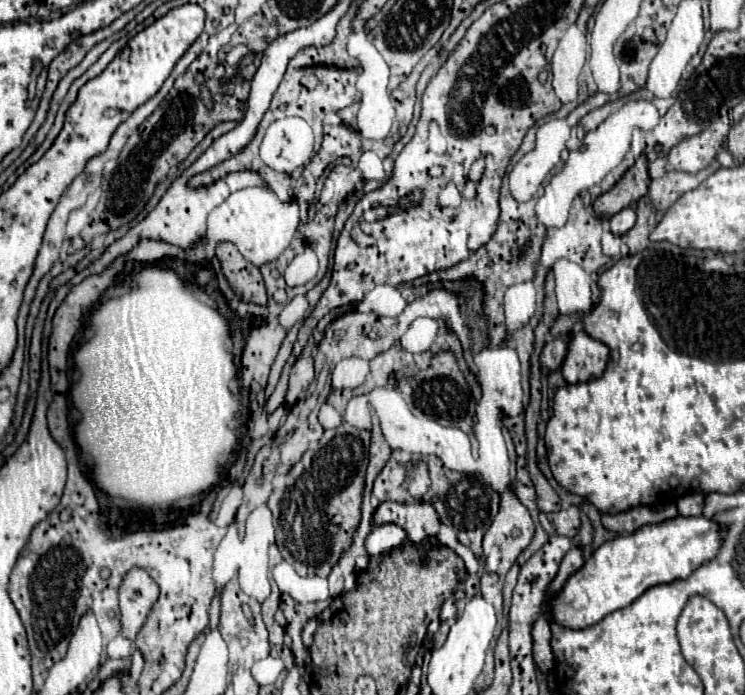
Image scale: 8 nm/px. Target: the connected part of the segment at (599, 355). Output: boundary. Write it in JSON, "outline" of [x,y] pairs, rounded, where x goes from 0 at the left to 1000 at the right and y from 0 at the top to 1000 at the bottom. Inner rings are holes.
{"outline":[[[773,475],[762,492],[762,509],[754,524],[754,541],[762,553],[789,550],[808,541],[813,521],[816,501],[808,492],[792,486],[787,478]]]}

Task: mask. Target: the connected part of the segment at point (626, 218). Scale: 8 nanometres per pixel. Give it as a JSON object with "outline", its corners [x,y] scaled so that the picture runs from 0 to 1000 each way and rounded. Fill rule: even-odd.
{"outline":[[[840,296],[838,302],[832,302],[830,308],[824,308],[819,314],[819,328],[824,337],[838,337],[840,331],[846,331],[851,325],[851,317],[854,317],[854,308],[851,308],[851,299]]]}

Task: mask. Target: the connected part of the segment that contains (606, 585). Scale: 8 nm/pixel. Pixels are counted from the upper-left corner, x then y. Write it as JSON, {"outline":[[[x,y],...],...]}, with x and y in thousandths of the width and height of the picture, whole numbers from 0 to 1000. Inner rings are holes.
{"outline":[[[907,742],[907,745],[899,745],[899,748],[883,751],[883,754],[862,757],[862,760],[856,760],[848,768],[832,768],[830,774],[811,780],[792,800],[792,806],[787,806],[787,812],[770,829],[762,832],[757,849],[752,855],[746,855],[746,860],[738,866],[738,872],[741,872],[738,886],[741,886],[741,892],[746,892],[749,898],[762,901],[762,904],[795,901],[795,898],[805,895],[813,883],[846,872],[870,846],[923,832],[934,817],[940,817],[942,812],[948,812],[948,809],[961,803],[974,768],[977,768],[977,760],[972,754],[953,751],[945,742],[932,742],[932,745]]]}

